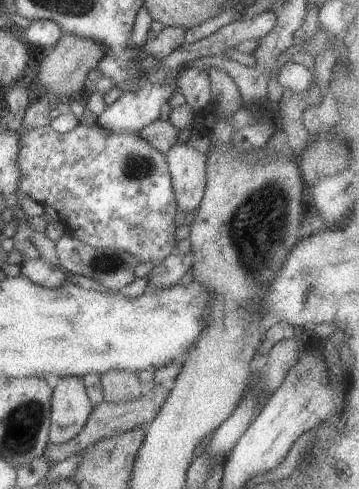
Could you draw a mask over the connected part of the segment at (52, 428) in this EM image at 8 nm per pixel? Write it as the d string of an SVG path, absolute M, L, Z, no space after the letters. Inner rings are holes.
M62 377L52 390L47 445L74 438L87 422L93 403L79 377Z

